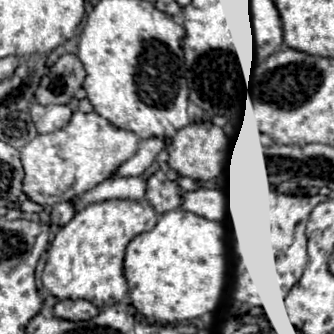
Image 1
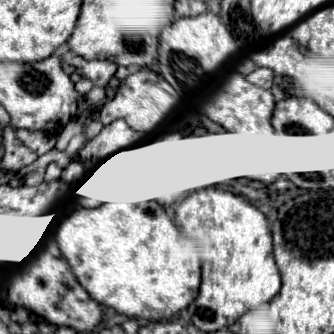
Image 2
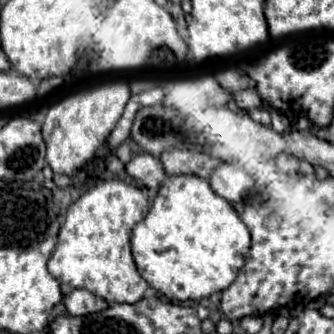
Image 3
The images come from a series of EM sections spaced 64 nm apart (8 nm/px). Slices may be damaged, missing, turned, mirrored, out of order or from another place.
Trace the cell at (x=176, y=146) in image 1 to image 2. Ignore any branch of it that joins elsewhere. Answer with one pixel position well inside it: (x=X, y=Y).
(x=152, y=109)

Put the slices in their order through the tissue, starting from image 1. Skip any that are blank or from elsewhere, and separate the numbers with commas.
1, 3, 2

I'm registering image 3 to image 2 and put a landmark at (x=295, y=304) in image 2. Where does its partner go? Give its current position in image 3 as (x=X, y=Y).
(x=31, y=287)

